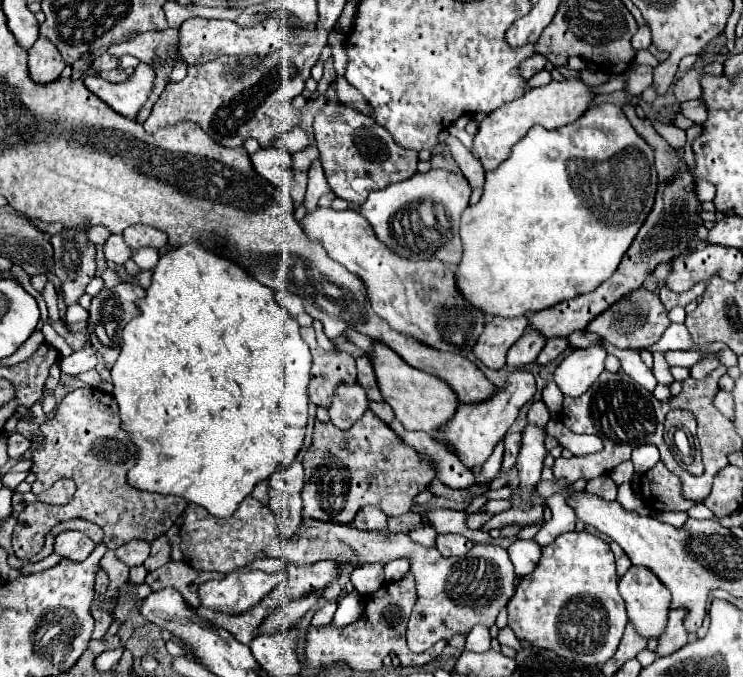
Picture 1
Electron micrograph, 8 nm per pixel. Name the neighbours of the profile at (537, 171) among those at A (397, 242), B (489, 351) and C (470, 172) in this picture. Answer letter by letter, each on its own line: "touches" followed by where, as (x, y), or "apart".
A: touches (460, 235)
B: touches (507, 317)
C: touches (482, 191)

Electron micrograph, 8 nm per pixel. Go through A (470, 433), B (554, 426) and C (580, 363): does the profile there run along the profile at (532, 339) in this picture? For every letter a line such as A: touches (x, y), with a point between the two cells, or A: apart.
A: touches (517, 367)
B: apart
C: apart

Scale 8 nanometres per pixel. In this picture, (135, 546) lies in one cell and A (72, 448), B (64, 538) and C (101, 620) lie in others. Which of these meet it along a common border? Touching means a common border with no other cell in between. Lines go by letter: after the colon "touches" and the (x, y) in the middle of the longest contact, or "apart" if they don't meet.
A: touches (131, 540)
B: apart
C: apart

